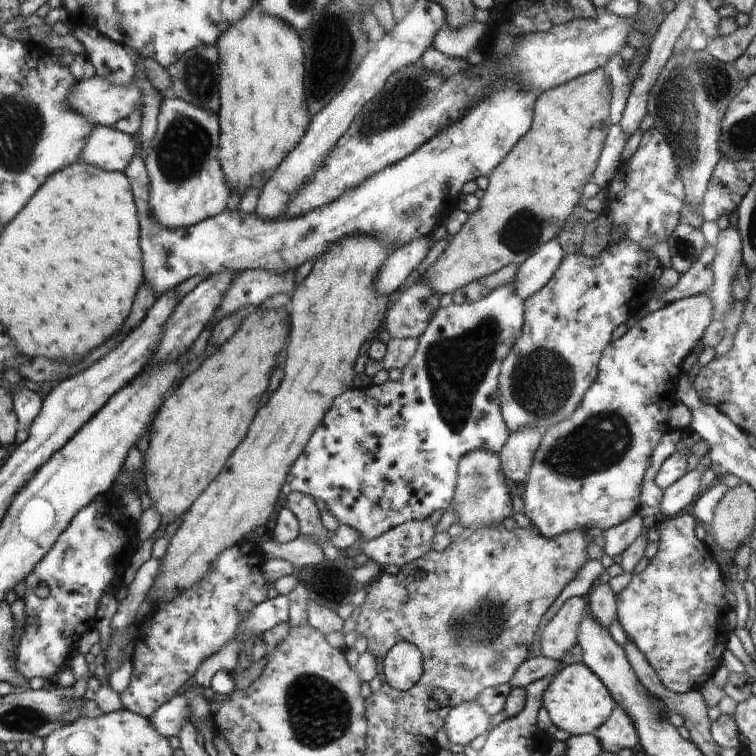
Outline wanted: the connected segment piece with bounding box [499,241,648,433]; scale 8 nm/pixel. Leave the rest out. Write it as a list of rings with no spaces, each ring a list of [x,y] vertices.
[[[621,241],[609,246],[595,258],[584,257],[580,252],[574,254],[565,254],[564,259],[559,263],[558,269],[553,273],[549,282],[535,294],[532,294],[525,302],[528,302],[528,326],[523,326],[524,338],[520,338],[520,346],[516,346],[516,354],[508,358],[508,362],[503,362],[502,375],[499,378],[499,400],[502,403],[502,417],[505,421],[509,433],[519,430],[528,425],[529,427],[538,427],[540,431],[548,429],[558,422],[564,421],[572,415],[572,412],[581,404],[583,395],[597,378],[597,365],[600,361],[602,352],[607,349],[608,342],[612,338],[612,332],[626,323],[626,320],[632,316],[632,298],[634,290],[638,290],[639,284],[634,284],[634,276],[643,278],[646,276],[646,262],[648,262],[648,252],[641,250],[634,242]]]

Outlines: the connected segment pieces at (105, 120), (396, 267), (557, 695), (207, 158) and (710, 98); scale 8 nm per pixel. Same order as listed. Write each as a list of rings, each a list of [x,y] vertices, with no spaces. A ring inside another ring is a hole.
[[[97,75],[77,83],[69,95],[69,106],[94,125],[114,127],[120,120],[129,118],[135,108],[141,111],[143,95],[133,83],[117,86]]]
[[[418,238],[411,241],[408,245],[401,245],[396,248],[389,258],[385,270],[381,271],[380,291],[387,291],[397,295],[403,288],[405,280],[410,276],[410,273],[426,258],[431,250],[431,238]]]
[[[582,661],[570,666],[563,665],[543,695],[543,708],[548,712],[549,723],[571,735],[590,735],[611,717],[615,706],[614,696],[595,672],[586,667]]]
[[[178,98],[162,100],[156,135],[144,158],[149,179],[149,212],[161,228],[184,229],[223,213],[230,188],[220,170],[220,136],[218,116],[211,111]]]
[[[686,48],[679,56],[672,56],[668,60],[650,90],[647,114],[652,115],[654,128],[667,140],[675,159],[681,163],[678,176],[683,180],[684,191],[687,192],[685,204],[692,211],[701,210],[703,206],[708,183],[722,158],[721,121],[743,84],[734,64],[719,62],[706,49],[689,52]]]

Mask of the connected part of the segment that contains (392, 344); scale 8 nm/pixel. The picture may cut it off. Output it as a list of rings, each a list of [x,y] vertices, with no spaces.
[[[418,337],[408,339],[391,338],[386,343],[386,354],[383,361],[380,363],[375,362],[372,358],[368,358],[364,372],[372,379],[381,370],[403,370],[414,357],[414,354],[416,354],[418,340]]]

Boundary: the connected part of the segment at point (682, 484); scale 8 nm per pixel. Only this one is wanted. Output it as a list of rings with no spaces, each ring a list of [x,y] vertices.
[[[695,469],[684,474],[672,486],[663,490],[663,496],[659,505],[662,519],[676,517],[689,511],[693,502],[700,495],[698,488],[701,477],[702,473]]]

